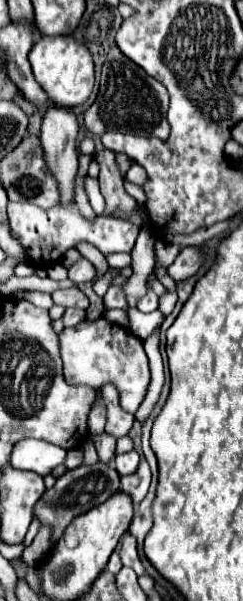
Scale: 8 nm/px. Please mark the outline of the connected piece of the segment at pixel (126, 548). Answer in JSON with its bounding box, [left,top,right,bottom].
[119,535,143,575]

